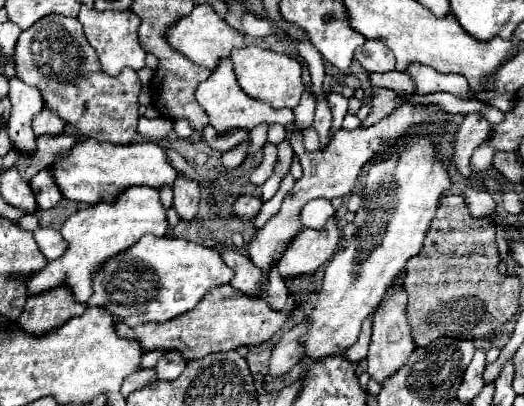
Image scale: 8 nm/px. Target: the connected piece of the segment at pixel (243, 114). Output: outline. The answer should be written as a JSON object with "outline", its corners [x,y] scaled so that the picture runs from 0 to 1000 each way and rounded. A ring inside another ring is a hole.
{"outline":[[[424,143],[416,153],[416,163],[405,172],[401,192],[382,202],[382,212],[374,217],[374,246],[378,256],[393,271],[397,291],[401,291],[401,305],[416,320],[416,325],[435,325],[443,315],[485,315],[500,300],[511,300],[511,305],[538,305],[538,310],[553,310],[561,305],[561,276],[542,266],[542,271],[519,271],[511,256],[504,251],[489,251],[481,241],[473,241],[462,217],[454,212],[450,202],[450,187],[447,187],[447,172],[443,172],[443,148],[439,143]]]}

